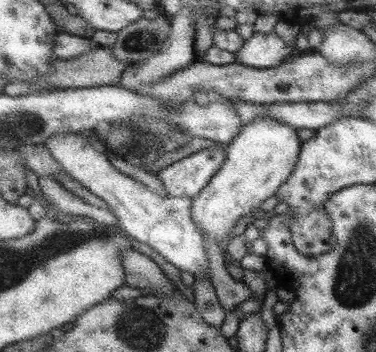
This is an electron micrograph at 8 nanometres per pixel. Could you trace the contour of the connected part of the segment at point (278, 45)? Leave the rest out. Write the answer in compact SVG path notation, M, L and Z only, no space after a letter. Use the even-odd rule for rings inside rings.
M274 30L269 34L254 33L236 52L236 60L250 68L274 68L286 59L301 54L301 50L284 43Z

